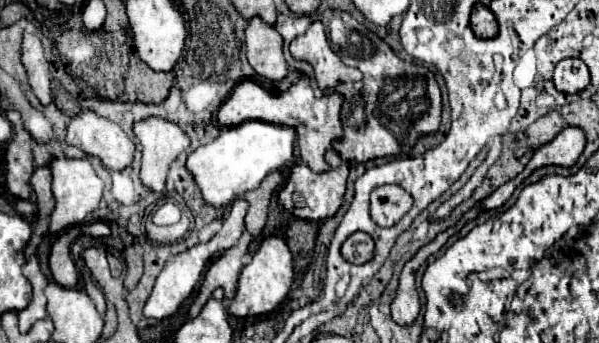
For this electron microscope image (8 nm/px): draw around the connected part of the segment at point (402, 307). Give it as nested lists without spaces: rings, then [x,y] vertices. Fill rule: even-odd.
[[[425,248],[425,252],[417,254],[417,260],[409,260],[403,266],[398,290],[390,306],[391,318],[401,326],[413,324],[421,310],[421,302],[415,284],[415,273],[421,264],[419,260],[423,260],[423,254],[427,254],[427,248]]]

